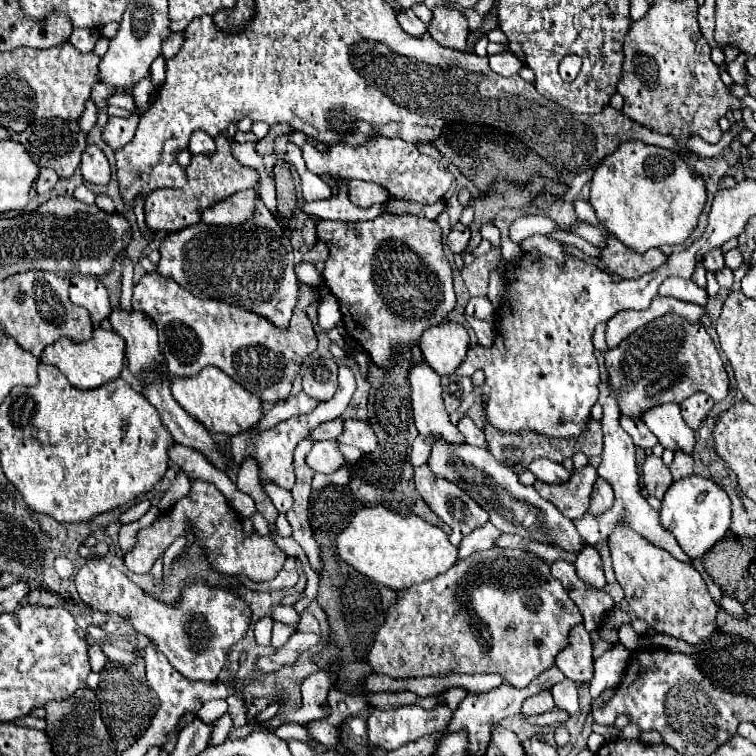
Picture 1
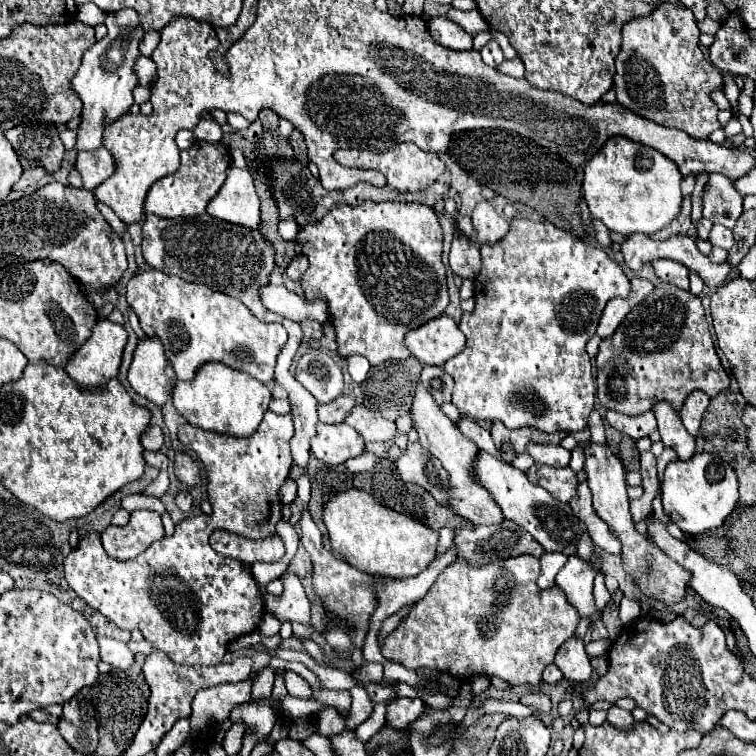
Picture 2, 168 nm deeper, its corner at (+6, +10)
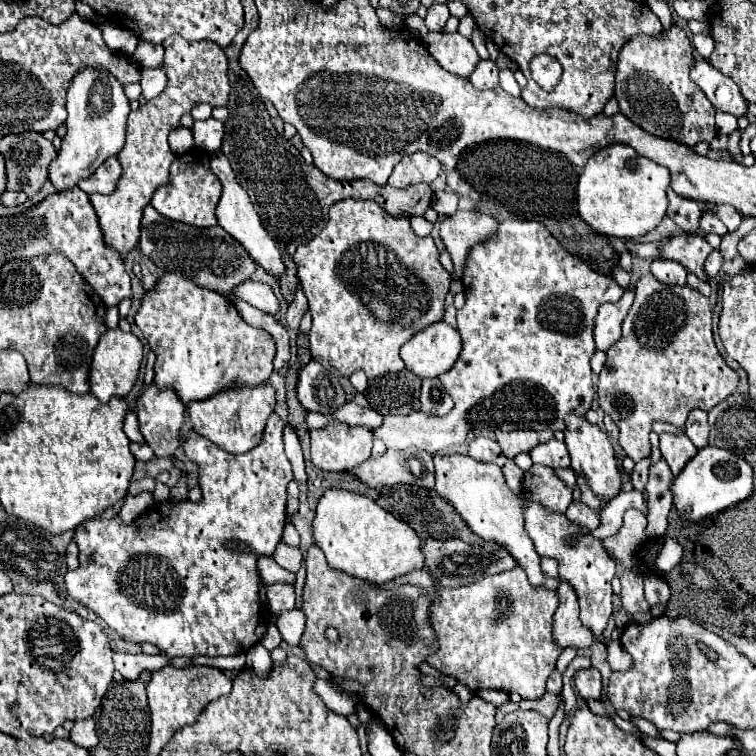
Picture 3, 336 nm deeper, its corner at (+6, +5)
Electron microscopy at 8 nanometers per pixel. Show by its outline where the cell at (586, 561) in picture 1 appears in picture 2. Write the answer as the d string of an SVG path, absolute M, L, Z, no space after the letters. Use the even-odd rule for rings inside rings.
M570 557L562 571L556 575L556 585L562 587L566 593L566 599L570 599L570 605L578 609L580 617L586 617L590 625L600 619L600 609L594 603L592 595L592 583L594 583L594 569L586 561L578 557Z

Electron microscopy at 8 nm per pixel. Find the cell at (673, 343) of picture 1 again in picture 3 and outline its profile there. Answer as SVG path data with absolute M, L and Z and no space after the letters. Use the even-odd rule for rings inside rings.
M646 274L636 284L634 304L622 322L622 338L608 348L606 364L598 380L598 404L614 418L620 428L620 446L632 460L650 456L650 426L654 421L663 421L683 428L692 408L712 410L726 400L738 386L738 376L726 366L712 338L712 308L708 300L688 286L666 286L652 274Z

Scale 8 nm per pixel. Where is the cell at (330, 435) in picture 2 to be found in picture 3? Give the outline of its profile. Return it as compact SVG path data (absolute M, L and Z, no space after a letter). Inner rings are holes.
M334 422L320 430L310 430L310 458L326 472L346 472L370 458L370 428Z

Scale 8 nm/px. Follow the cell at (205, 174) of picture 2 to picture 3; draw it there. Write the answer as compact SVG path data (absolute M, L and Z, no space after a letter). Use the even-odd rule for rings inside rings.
M192 148L182 156L176 156L176 160L172 162L170 168L170 180L166 186L160 186L154 196L152 196L152 208L176 222L184 222L184 224L192 224L198 228L206 228L206 226L214 226L216 224L216 204L220 198L220 180L216 178L216 174L210 168L210 154L206 150L200 148Z

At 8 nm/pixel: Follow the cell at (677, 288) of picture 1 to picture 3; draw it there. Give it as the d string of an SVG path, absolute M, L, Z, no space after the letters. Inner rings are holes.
M654 260L650 270L664 284L674 284L674 286L684 286L686 284L686 268L680 266L678 262Z

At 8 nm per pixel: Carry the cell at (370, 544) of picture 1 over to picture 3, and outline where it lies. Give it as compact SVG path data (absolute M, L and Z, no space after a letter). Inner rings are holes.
M342 488L326 490L318 500L312 530L314 542L322 548L328 564L354 578L384 584L424 568L420 536L406 522L394 518L362 494Z

